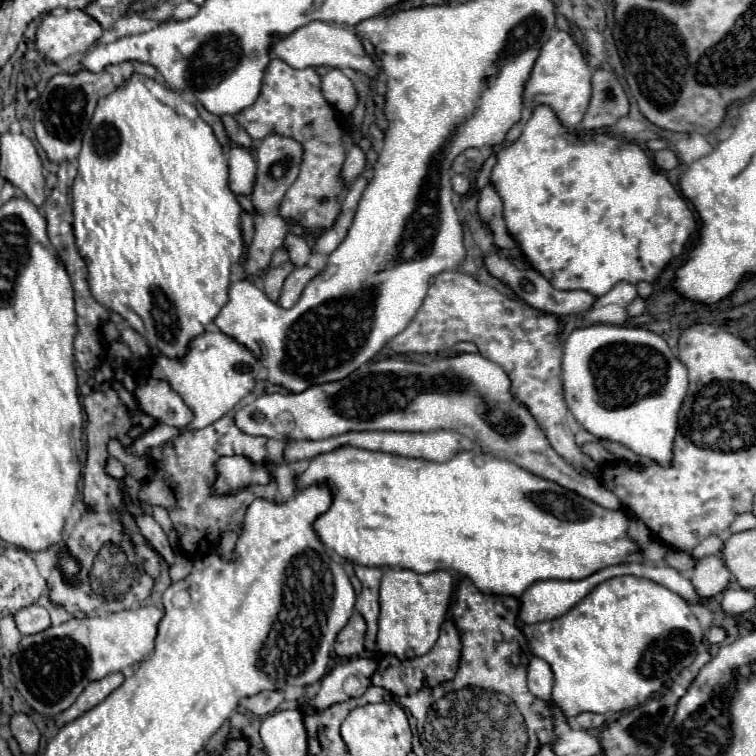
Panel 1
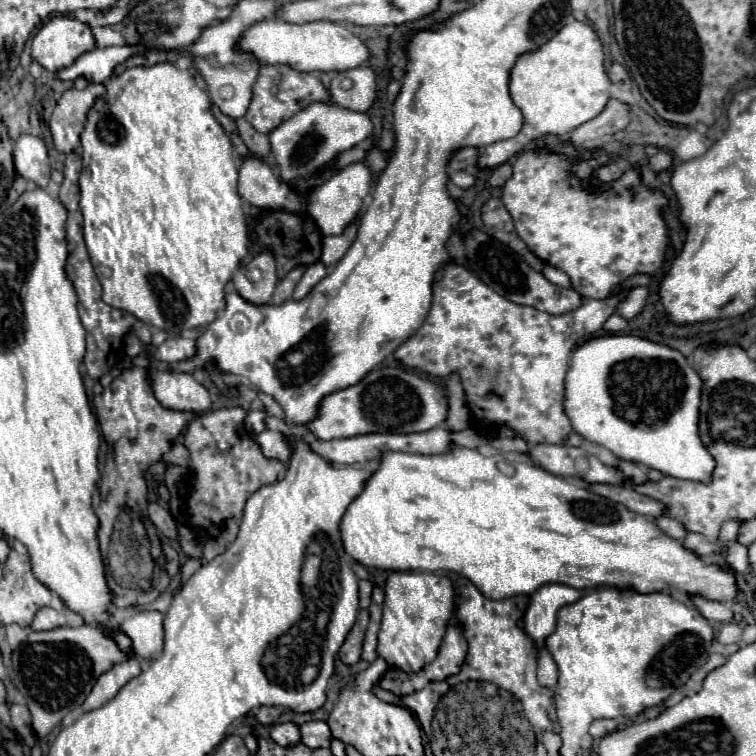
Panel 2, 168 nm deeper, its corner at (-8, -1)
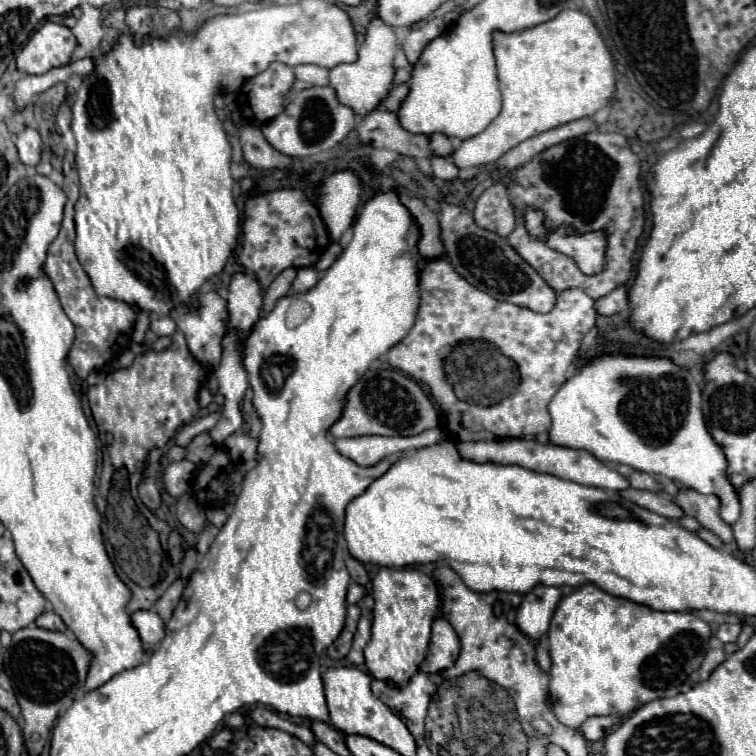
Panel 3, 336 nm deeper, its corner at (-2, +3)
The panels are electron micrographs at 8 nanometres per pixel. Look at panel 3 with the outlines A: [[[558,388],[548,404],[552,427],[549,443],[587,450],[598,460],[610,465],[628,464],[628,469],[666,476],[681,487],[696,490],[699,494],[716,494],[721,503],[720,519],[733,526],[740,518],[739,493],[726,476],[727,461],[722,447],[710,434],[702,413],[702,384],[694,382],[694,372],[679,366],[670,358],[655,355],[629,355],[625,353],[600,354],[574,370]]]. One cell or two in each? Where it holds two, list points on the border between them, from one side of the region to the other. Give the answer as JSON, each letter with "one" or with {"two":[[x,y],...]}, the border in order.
{"A":"one"}

